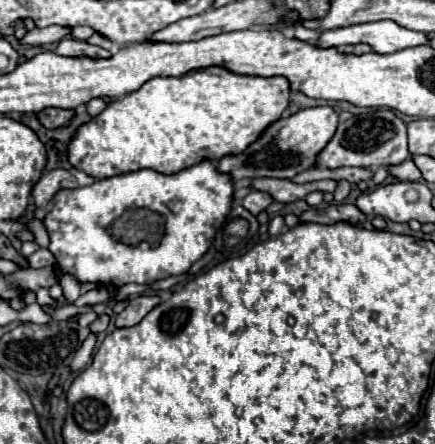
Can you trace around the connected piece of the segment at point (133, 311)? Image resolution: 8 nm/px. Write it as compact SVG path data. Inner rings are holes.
M139 295L135 299L131 299L131 303L125 307L125 311L121 311L115 317L115 327L133 327L137 323L141 323L141 319L161 303L159 295Z

